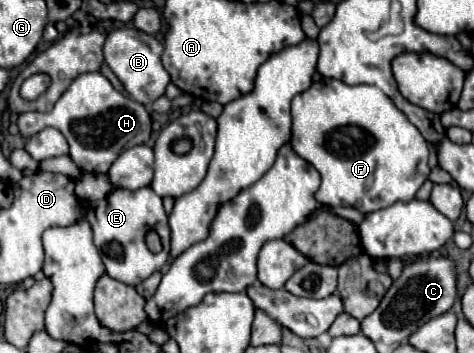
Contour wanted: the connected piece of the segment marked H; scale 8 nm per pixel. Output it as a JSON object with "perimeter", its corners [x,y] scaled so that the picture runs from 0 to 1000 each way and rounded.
{"perimeter":[[[215,207],[160,218],[105,320],[46,320],[34,354],[51,394],[72,388],[97,360],[122,365],[143,394],[152,456],[186,490],[224,490],[262,422],[308,405],[321,377],[321,337],[308,303],[245,258]]]}

